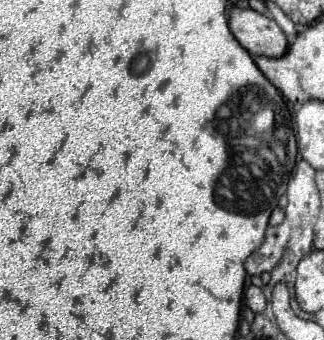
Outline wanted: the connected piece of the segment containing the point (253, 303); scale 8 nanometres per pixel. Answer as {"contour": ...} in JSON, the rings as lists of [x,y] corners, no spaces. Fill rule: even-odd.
{"contour":[[[248,286],[246,294],[244,294],[244,300],[246,300],[246,306],[256,314],[264,312],[264,308],[266,308],[266,298],[264,298],[264,294],[258,286]]]}

